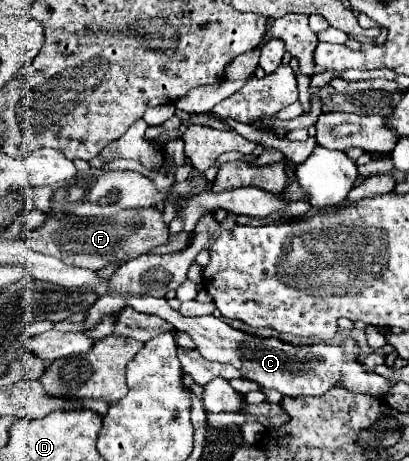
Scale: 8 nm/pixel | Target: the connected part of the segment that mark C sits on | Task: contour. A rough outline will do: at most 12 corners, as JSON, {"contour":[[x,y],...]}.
{"contour":[[166,299],[126,305],[188,333],[208,361],[230,363],[286,397],[336,385],[386,397],[390,381],[336,345],[294,347],[182,317]]}

